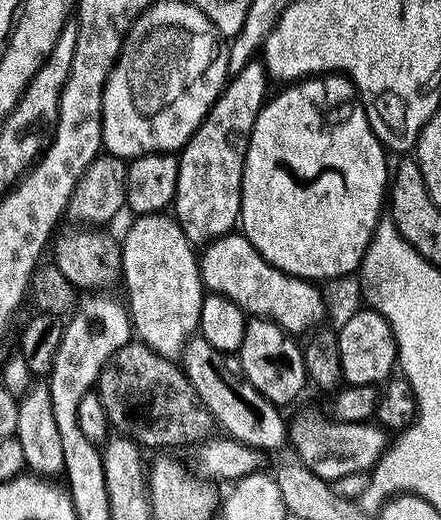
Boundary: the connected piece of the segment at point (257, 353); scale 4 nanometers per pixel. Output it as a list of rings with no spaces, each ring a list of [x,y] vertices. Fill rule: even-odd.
[[[253,317],[246,322],[243,343],[237,356],[246,377],[255,385],[255,389],[277,406],[287,406],[307,385],[308,375],[303,365],[300,344],[269,319]]]

